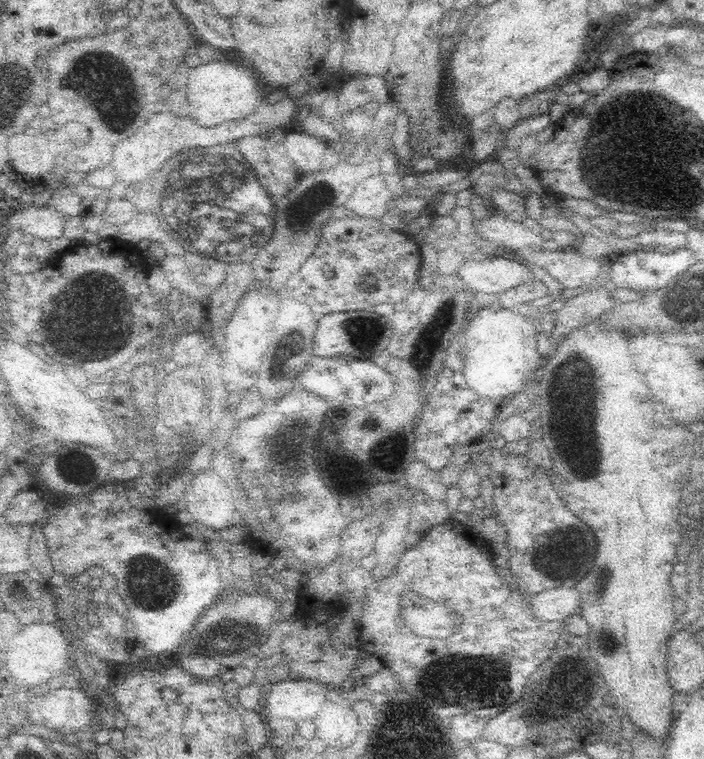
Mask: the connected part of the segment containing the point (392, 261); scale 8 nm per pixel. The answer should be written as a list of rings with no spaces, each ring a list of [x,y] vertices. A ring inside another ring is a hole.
[[[337,207],[332,210],[329,222],[317,230],[320,229],[322,240],[318,248],[314,248],[314,252],[308,256],[298,272],[288,278],[290,295],[294,294],[294,300],[310,304],[311,310],[318,316],[346,310],[366,310],[382,302],[388,302],[394,307],[396,302],[408,298],[414,287],[430,281],[419,274],[422,260],[420,249],[423,246],[401,228],[393,230],[376,218],[360,218],[345,207]]]

